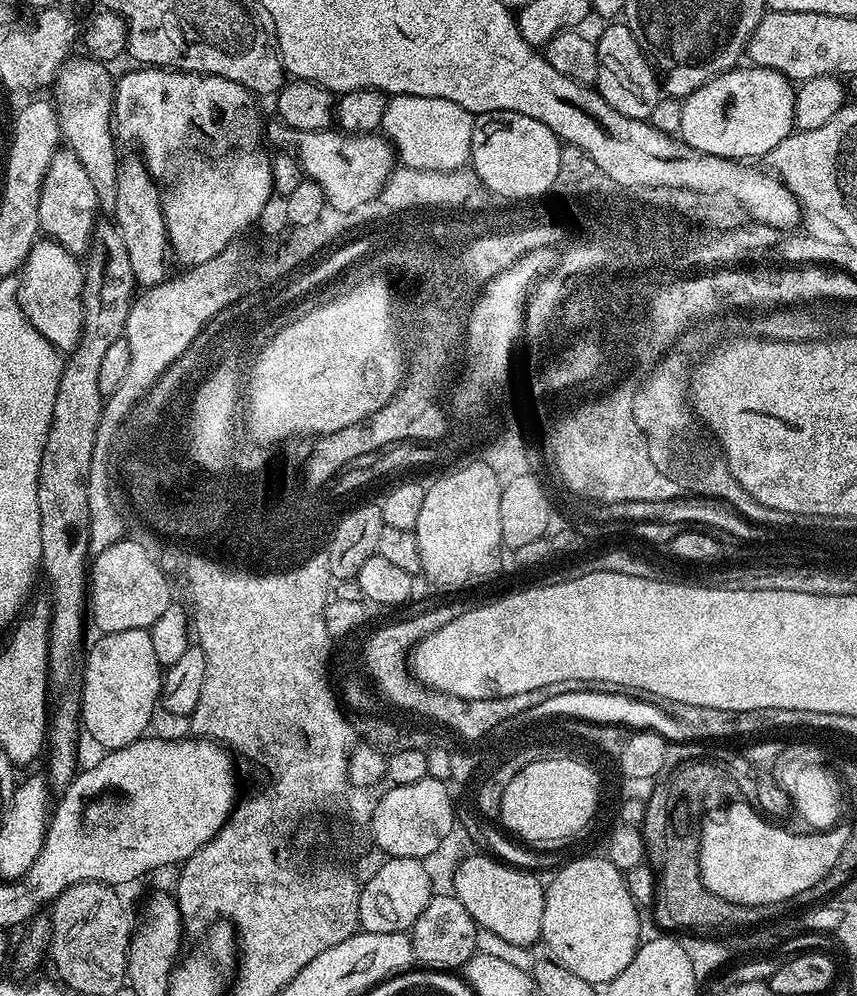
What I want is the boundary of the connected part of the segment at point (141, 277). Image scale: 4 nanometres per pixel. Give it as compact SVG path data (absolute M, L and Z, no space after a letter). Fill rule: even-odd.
M143 159L128 160L116 170L117 193L114 197L114 217L116 229L122 234L122 242L126 242L126 254L130 254L130 266L134 270L134 278L141 289L152 288L156 284L169 279L168 260L170 261L170 245L168 231L164 221L164 205L162 188L155 184L153 173Z

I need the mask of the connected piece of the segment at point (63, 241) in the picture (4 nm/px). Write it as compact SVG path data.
M66 146L57 149L55 156L48 164L47 174L42 178L41 201L38 202L38 222L40 223L40 232L47 239L58 241L62 247L70 250L72 256L80 258L87 253L98 223L95 186L86 173L85 167L82 166L82 162L78 161L78 156Z

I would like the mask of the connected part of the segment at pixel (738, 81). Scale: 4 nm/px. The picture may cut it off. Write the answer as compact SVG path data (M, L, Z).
M737 66L698 86L682 100L682 126L679 139L706 156L748 162L751 156L767 157L794 131L793 81L770 68Z

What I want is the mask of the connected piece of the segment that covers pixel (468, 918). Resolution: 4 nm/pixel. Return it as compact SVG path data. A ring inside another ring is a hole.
M454 894L437 895L426 902L426 910L418 914L418 922L410 929L412 938L412 954L417 961L420 960L425 969L439 970L443 973L451 973L453 970L463 969L471 956L475 956L476 951L476 930L477 922L462 906L462 902Z

